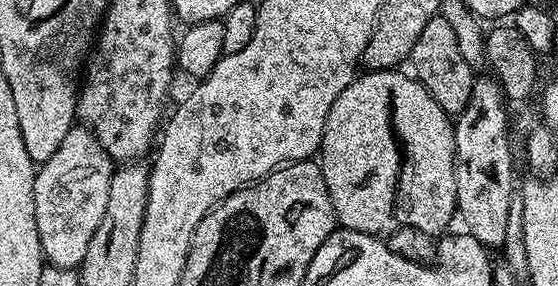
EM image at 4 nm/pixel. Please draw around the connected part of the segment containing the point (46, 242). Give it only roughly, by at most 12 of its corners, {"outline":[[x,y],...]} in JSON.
{"outline":[[85,125],[33,181],[50,266],[82,268],[116,164]]}

